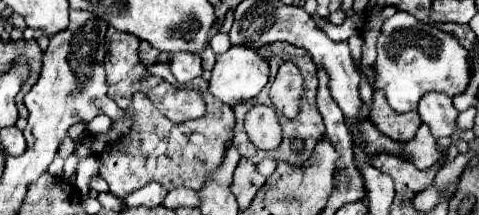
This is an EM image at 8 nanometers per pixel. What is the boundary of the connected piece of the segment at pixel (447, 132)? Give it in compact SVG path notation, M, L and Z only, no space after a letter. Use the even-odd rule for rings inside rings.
M426 93L418 103L418 113L424 125L430 127L436 139L452 137L456 133L458 111L452 105L452 99L444 93Z

